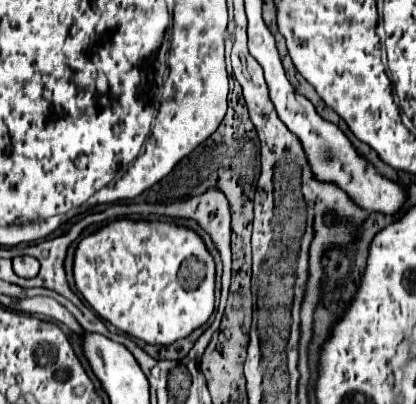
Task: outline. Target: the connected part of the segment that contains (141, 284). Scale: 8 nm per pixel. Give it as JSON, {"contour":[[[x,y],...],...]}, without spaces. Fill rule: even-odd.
{"contour":[[[117,218],[105,226],[101,226],[99,230],[95,230],[93,234],[87,234],[75,248],[75,258],[73,258],[73,278],[75,278],[75,286],[77,290],[81,292],[81,296],[89,302],[89,306],[107,322],[111,322],[115,328],[119,328],[121,332],[133,336],[133,338],[139,338],[147,344],[159,344],[159,346],[167,346],[167,344],[173,344],[181,338],[187,338],[193,330],[197,330],[199,326],[203,326],[209,316],[213,314],[215,310],[215,258],[211,256],[211,252],[207,250],[207,244],[203,242],[203,238],[189,226],[181,226],[169,218],[159,218],[159,220],[131,220],[131,218]],[[191,256],[197,256],[197,260],[201,260],[205,264],[205,278],[201,280],[201,284],[195,288],[195,290],[185,290],[179,280],[177,280],[177,272],[179,272],[179,266],[183,260],[191,258]]]}

